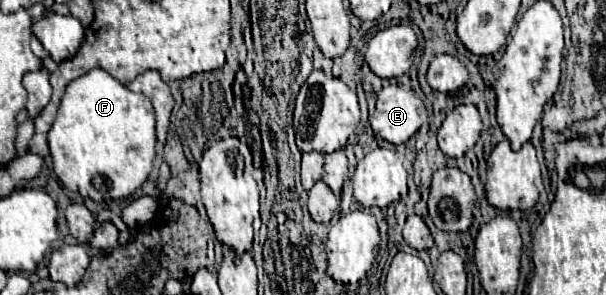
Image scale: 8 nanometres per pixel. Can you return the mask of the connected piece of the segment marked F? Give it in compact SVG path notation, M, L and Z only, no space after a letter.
M93 69L77 79L73 79L65 95L61 99L57 119L49 129L49 149L53 157L53 171L59 181L69 189L77 191L83 197L93 197L99 193L107 199L123 199L129 197L137 187L145 183L153 169L155 159L155 111L151 101L141 95L129 91L117 79L113 79L103 69Z

